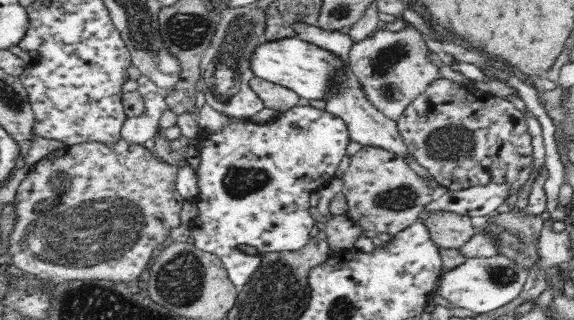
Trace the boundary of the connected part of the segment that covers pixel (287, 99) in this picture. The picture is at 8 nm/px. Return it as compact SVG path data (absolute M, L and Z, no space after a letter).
M253 77L248 81L249 88L258 96L258 99L274 111L285 112L287 109L298 105L300 97L291 89L268 83L259 77Z

